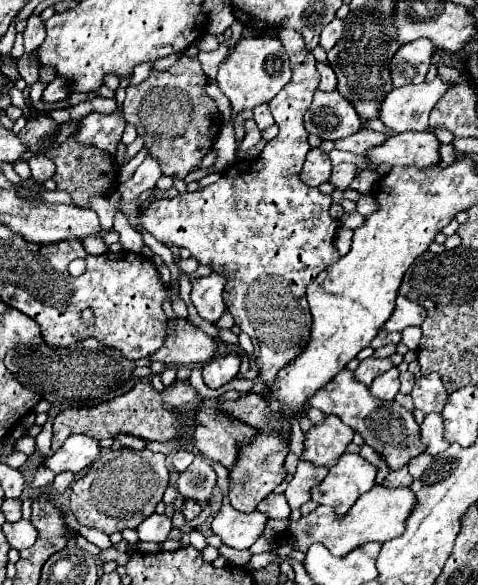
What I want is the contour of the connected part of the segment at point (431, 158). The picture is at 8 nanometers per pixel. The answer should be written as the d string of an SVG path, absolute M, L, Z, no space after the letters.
M405 131L385 139L365 153L369 165L435 165L439 161L439 141L431 131Z

